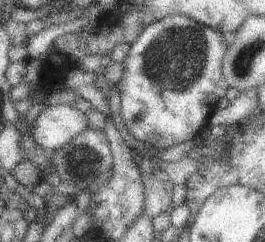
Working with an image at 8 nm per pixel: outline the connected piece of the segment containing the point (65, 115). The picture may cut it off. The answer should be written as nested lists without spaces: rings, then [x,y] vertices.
[[[58,105],[47,107],[39,114],[37,120],[30,126],[30,134],[37,145],[50,153],[70,144],[73,138],[76,138],[86,129],[88,129],[88,116],[85,113],[81,113],[79,110],[66,105]]]

